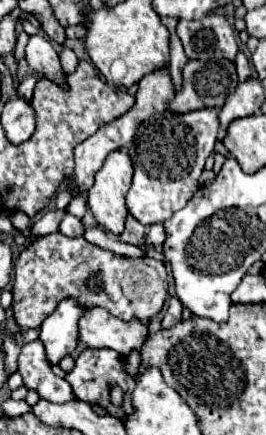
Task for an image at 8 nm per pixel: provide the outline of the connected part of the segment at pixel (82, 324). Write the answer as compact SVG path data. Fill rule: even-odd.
M95 306L85 310L79 320L79 338L89 348L111 348L121 352L123 358L131 350L139 350L149 336L147 326L139 320L119 320L111 316L105 308Z

